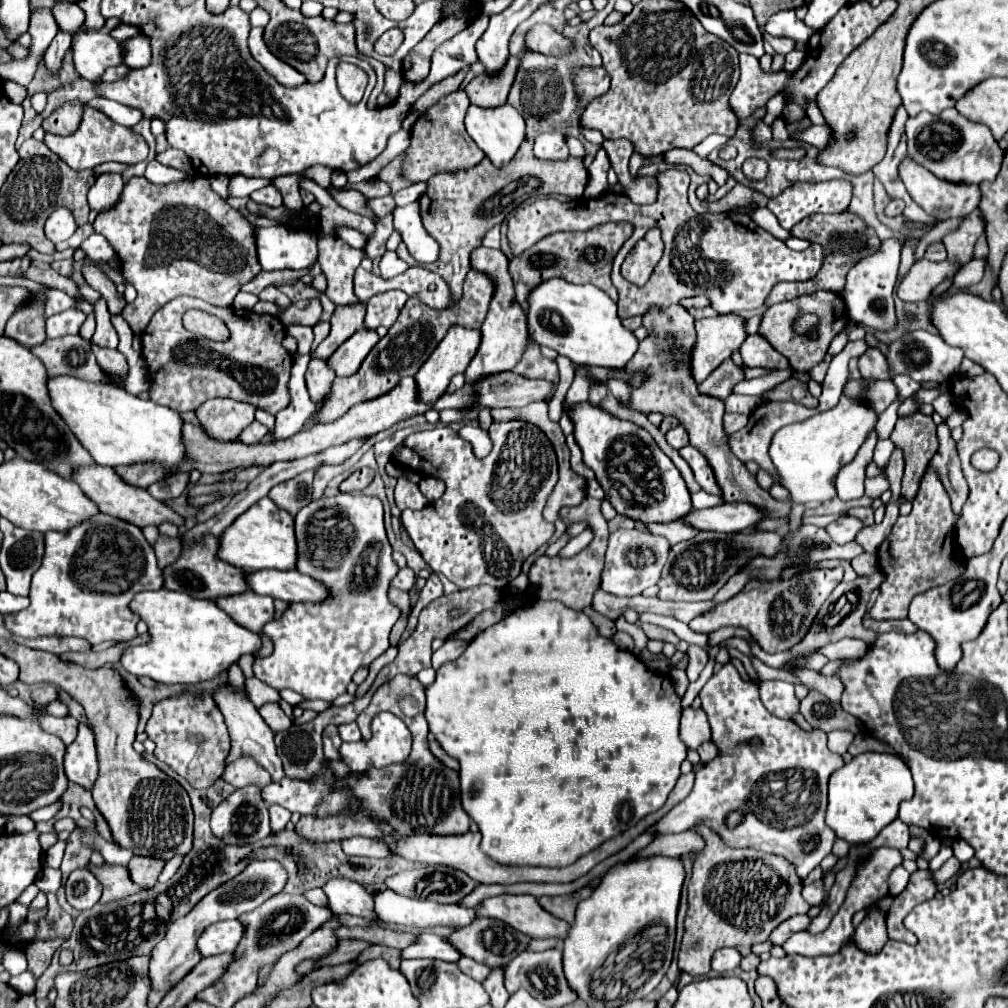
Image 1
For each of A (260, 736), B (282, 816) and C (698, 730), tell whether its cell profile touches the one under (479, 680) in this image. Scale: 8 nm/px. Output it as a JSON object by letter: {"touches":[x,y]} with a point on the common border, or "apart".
{"A":"apart","B":"apart","C":{"touches":[679,734]}}

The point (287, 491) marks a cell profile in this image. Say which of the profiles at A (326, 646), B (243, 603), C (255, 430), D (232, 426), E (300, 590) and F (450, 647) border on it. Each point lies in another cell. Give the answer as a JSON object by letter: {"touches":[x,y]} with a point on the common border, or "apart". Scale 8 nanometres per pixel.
{"A":{"touches":[302,507]},"B":"apart","C":"apart","D":"apart","E":"apart","F":"apart"}

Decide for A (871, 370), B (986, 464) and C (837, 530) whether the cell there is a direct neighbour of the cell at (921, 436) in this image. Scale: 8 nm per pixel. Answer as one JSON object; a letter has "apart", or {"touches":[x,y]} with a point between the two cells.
{"A":"apart","B":"apart","C":"apart"}

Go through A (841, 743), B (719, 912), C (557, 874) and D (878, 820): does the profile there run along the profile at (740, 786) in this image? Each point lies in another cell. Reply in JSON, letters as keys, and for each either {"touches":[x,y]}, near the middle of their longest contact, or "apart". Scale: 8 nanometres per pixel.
{"A":{"touches":[829,748]},"B":{"touches":[752,848]},"C":{"touches":[675,804]},"D":{"touches":[826,802]}}

